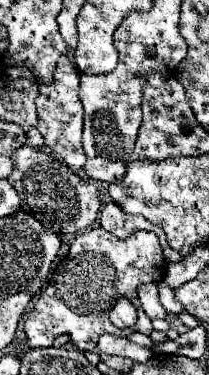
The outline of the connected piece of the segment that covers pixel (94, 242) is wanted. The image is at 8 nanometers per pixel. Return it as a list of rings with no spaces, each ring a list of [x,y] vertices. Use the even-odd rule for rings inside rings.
[[[102,227],[86,229],[78,235],[64,257],[52,273],[50,285],[42,291],[34,309],[26,313],[24,333],[28,337],[28,345],[34,347],[50,347],[58,335],[68,335],[70,341],[82,349],[92,351],[98,345],[98,337],[102,333],[128,337],[130,333],[152,333],[152,321],[140,309],[140,301],[136,295],[136,287],[142,283],[160,283],[166,275],[166,259],[162,255],[162,247],[158,237],[150,231],[136,231],[128,239],[118,239],[110,235]],[[118,297],[128,297],[138,309],[138,321],[130,329],[118,329],[110,323],[108,313],[114,307]]]

